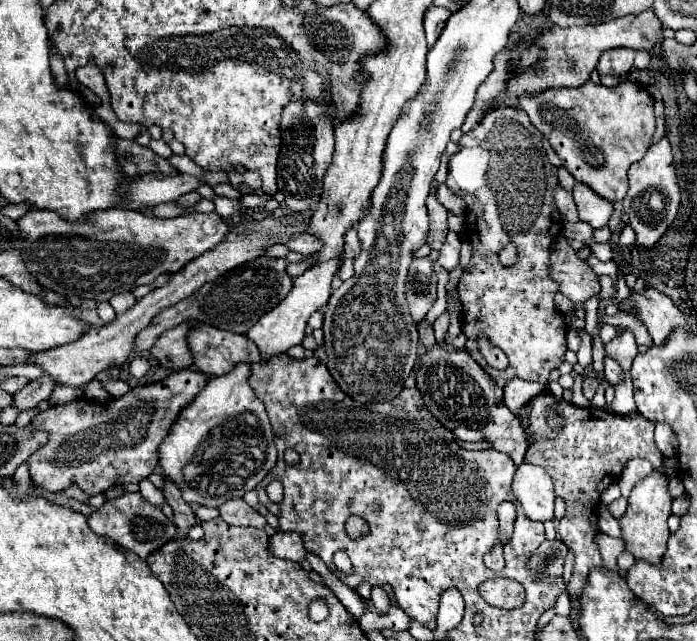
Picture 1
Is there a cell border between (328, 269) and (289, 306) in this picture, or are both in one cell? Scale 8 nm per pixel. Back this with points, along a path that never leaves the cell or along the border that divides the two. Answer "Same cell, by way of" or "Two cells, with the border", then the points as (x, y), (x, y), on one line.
Same cell, by way of (298, 304)

